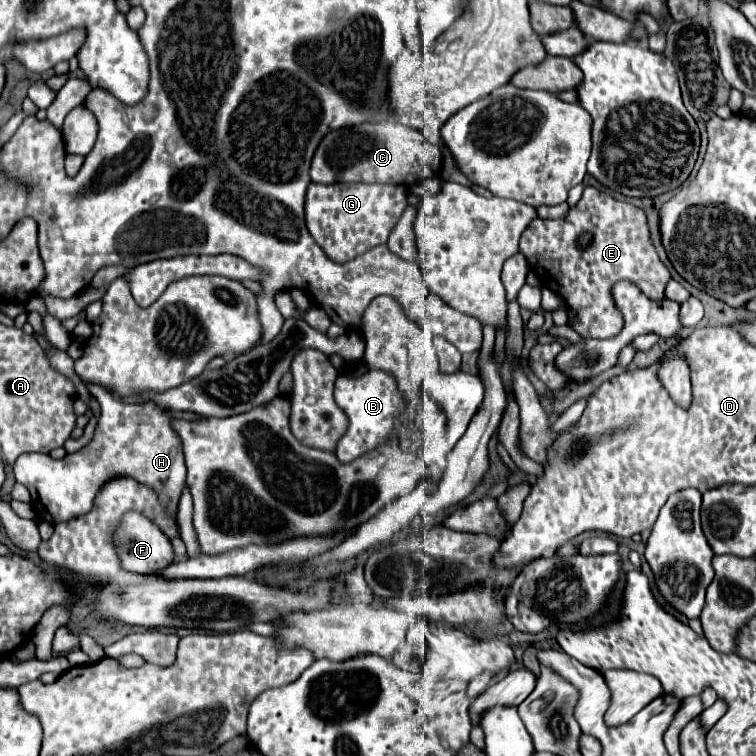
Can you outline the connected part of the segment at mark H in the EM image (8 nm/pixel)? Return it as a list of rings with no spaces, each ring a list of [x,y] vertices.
[[[96,386],[96,392],[92,392],[92,396],[102,406],[102,414],[98,418],[98,426],[90,444],[74,454],[66,454],[62,460],[54,460],[48,454],[24,454],[14,464],[16,482],[24,484],[30,490],[36,514],[40,514],[42,520],[50,524],[86,514],[92,508],[100,484],[124,474],[152,486],[160,494],[168,510],[176,512],[186,480],[180,436],[174,434],[172,428],[172,422],[176,418],[170,414],[170,410],[160,404],[156,406],[152,400],[126,404],[122,400],[116,400],[100,386]]]

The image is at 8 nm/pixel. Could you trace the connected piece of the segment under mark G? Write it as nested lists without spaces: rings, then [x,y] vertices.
[[[310,184],[306,192],[306,226],[318,246],[332,256],[334,262],[348,262],[362,252],[386,244],[396,220],[408,206],[408,190],[400,184]]]

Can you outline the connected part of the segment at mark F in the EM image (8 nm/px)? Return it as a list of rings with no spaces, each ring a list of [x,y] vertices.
[[[128,512],[124,516],[120,528],[114,534],[114,542],[116,542],[116,552],[120,556],[122,566],[130,572],[152,574],[152,572],[160,572],[160,568],[168,568],[168,564],[174,562],[174,550],[170,540],[160,532],[156,524],[152,524],[146,516],[138,512]]]

